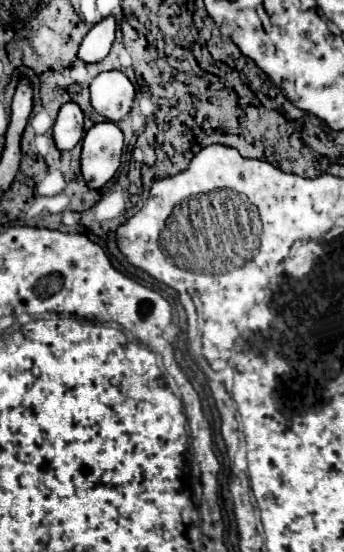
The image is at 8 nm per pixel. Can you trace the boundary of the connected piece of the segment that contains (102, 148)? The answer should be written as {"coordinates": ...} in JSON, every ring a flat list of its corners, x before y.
{"coordinates":[[112,121,96,123,82,139,82,175,90,189,106,185,120,167,122,131]]}

